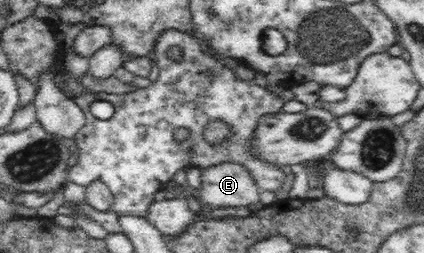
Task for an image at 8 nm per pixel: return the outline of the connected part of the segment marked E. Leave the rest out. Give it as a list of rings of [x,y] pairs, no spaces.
[[[238,162],[203,168],[200,188],[202,205],[244,207],[259,200],[259,191],[250,171]]]

